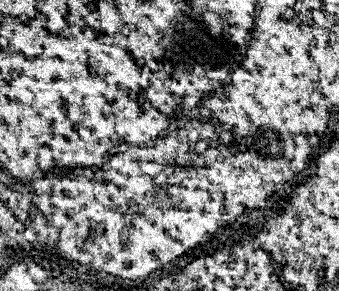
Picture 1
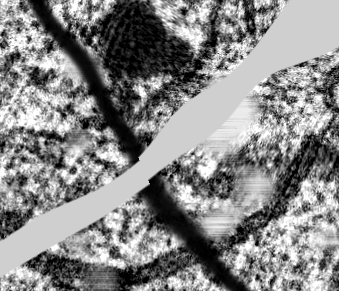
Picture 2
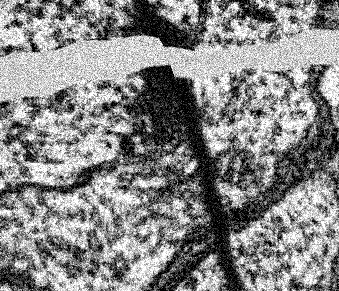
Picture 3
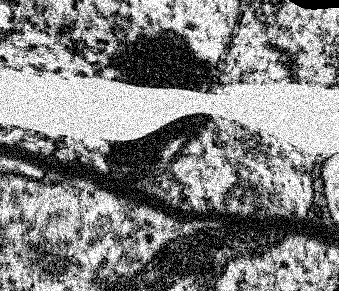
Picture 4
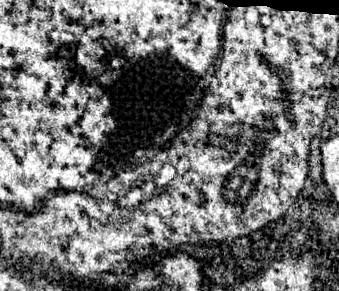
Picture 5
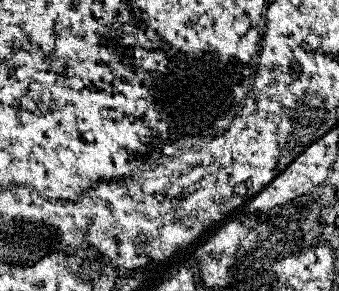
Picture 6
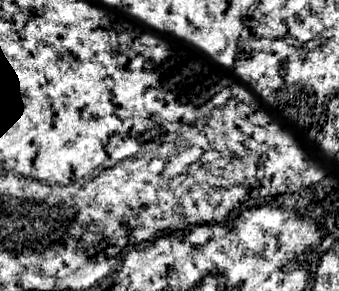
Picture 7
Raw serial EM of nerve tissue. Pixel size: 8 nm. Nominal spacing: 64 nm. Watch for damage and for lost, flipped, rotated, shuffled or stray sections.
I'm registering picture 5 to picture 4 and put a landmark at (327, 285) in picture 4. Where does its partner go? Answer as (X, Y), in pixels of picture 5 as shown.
(309, 290)

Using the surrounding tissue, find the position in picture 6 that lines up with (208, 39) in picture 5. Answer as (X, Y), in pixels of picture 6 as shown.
(253, 27)

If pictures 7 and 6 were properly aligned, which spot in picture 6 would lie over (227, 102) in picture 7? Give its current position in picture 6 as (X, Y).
(225, 128)

